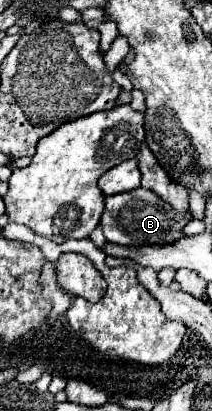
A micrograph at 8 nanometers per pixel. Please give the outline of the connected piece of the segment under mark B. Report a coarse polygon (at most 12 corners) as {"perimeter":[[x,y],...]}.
{"perimeter":[[137,187],[105,199],[101,227],[115,245],[185,237],[169,203]]}

